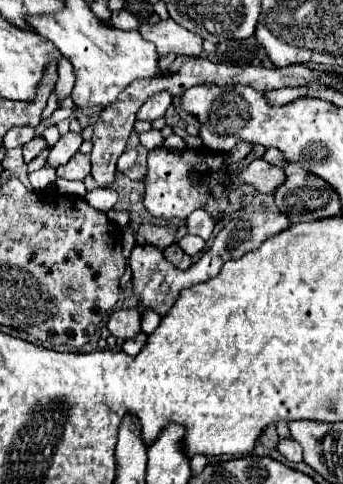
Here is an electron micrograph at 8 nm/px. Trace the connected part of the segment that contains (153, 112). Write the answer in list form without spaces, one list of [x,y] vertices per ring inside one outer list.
[[[161,90],[157,94],[153,94],[137,112],[137,120],[157,120],[161,118],[167,108],[171,106],[173,102],[173,96],[167,92],[167,90]]]

